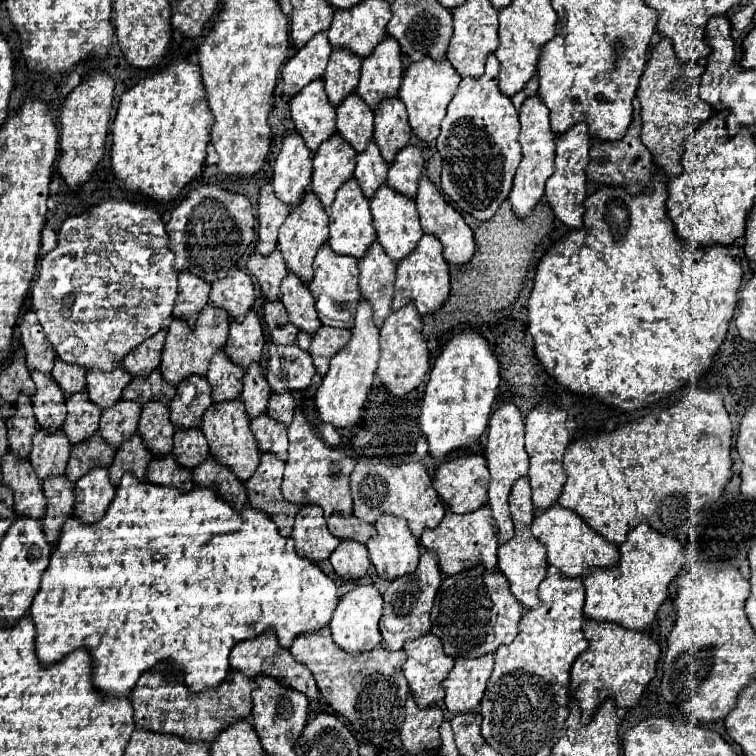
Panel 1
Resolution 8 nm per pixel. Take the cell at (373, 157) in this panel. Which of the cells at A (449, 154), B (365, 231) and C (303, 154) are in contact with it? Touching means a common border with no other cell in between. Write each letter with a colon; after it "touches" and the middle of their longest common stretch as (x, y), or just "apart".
A: apart
B: touches (360, 188)
C: apart

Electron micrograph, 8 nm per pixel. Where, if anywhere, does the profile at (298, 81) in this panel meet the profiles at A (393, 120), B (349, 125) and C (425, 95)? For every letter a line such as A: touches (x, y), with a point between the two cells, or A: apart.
A: apart
B: apart
C: apart

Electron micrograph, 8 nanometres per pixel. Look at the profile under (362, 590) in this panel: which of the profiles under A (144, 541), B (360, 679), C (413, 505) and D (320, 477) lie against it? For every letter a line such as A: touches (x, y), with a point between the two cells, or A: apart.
A: touches (333, 611)
B: touches (345, 649)
C: apart
D: apart

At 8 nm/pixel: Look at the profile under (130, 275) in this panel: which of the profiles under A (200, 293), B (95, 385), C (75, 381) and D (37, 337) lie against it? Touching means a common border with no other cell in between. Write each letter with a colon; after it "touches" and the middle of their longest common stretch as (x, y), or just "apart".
A: touches (176, 294)
B: touches (103, 370)
C: touches (70, 362)
D: touches (44, 331)

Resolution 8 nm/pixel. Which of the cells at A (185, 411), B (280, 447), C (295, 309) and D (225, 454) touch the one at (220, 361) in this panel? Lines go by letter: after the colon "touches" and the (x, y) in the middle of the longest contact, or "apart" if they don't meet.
A: touches (209, 386)
B: apart
C: apart
D: touches (225, 400)

